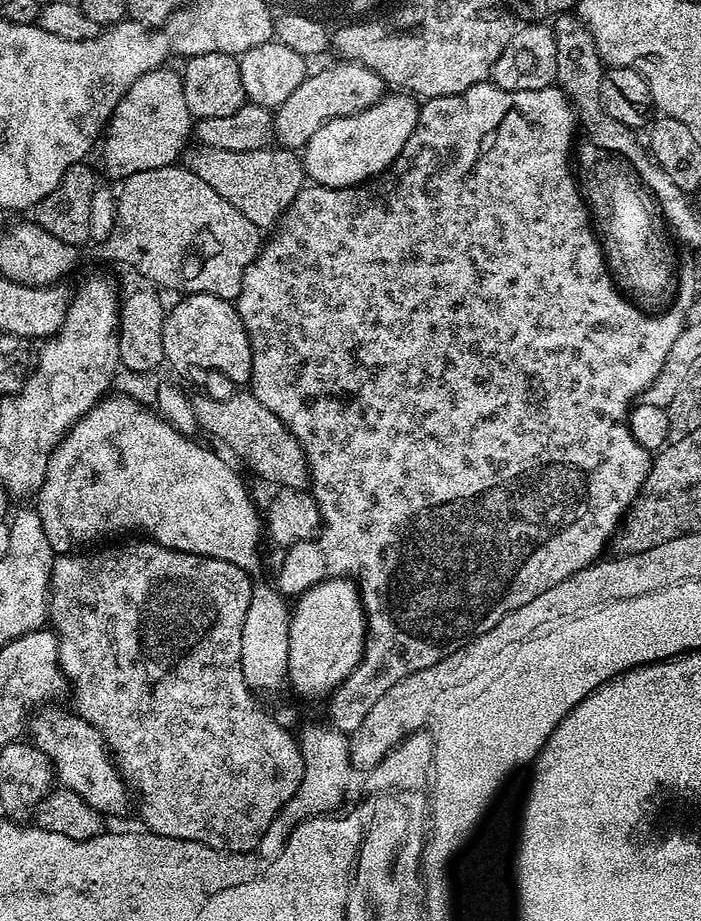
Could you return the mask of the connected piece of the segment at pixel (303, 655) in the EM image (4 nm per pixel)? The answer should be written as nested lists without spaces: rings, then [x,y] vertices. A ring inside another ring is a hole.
[[[348,578],[323,580],[295,597],[290,615],[287,683],[300,696],[327,697],[348,679],[364,656],[366,617],[360,588]]]

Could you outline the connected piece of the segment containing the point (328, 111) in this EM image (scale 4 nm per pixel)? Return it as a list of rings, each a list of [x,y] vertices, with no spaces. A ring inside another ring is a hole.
[[[335,63],[329,68],[322,69],[321,72],[313,71],[302,82],[302,86],[294,90],[294,94],[290,94],[290,98],[286,98],[286,102],[282,102],[280,107],[275,109],[272,131],[279,147],[303,149],[310,142],[312,135],[326,122],[358,114],[384,99],[386,83],[374,69],[367,68],[364,64]]]

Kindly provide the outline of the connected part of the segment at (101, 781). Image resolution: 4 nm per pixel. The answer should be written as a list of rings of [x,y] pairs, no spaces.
[[[56,706],[41,707],[31,717],[31,743],[35,744],[38,750],[42,750],[42,754],[46,754],[59,783],[78,794],[78,798],[90,802],[90,806],[94,806],[94,810],[98,810],[101,816],[111,818],[126,815],[130,789],[120,777],[116,761],[112,759],[102,734],[94,730],[94,726],[81,720],[75,711],[63,712],[60,708],[52,707]]]

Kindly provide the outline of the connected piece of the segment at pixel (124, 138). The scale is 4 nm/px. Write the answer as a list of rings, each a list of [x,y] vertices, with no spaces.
[[[168,66],[144,72],[112,111],[112,118],[108,121],[108,127],[102,136],[102,166],[110,177],[123,180],[140,171],[175,165],[189,147],[188,136],[190,140],[193,132],[194,117],[186,106],[183,75],[179,71],[171,72]]]

